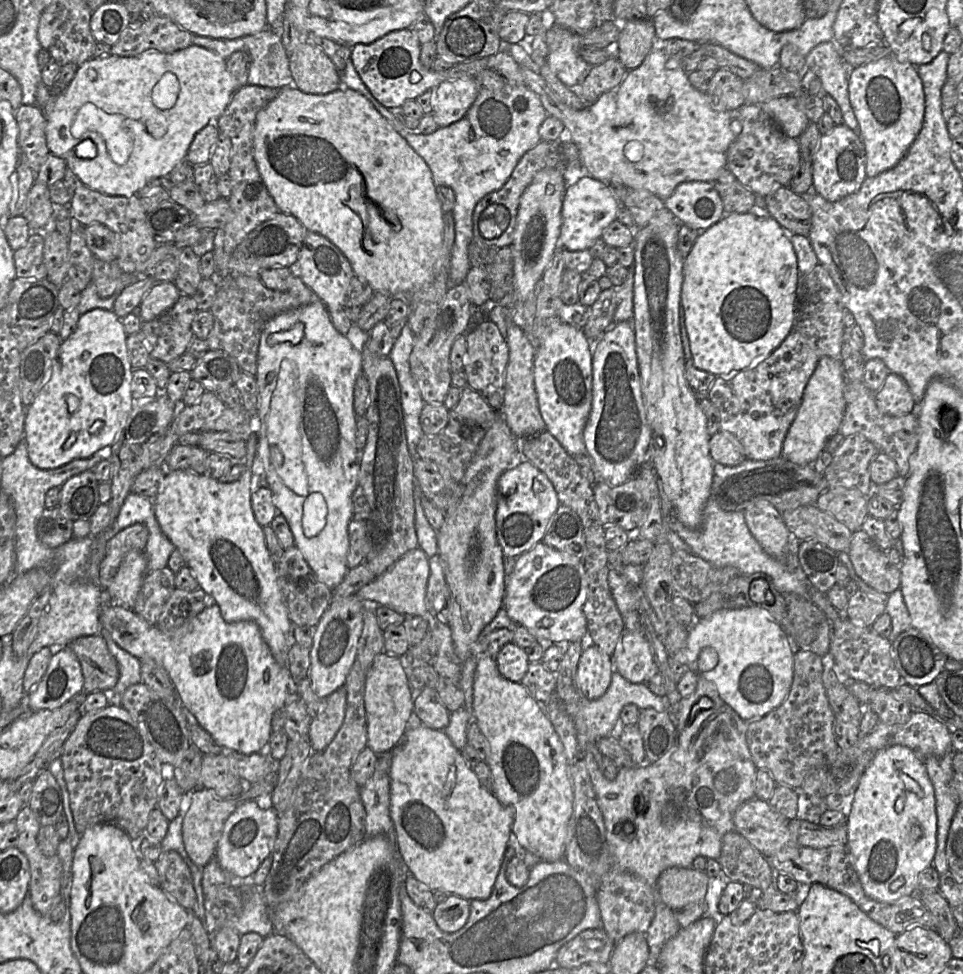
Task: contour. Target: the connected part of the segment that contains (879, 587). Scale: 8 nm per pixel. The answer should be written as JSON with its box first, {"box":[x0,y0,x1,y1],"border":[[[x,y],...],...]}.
{"box":[848,530,900,595],"border":[[[863,530],[853,533],[848,555],[857,576],[869,587],[887,595],[900,588],[900,570]]]}

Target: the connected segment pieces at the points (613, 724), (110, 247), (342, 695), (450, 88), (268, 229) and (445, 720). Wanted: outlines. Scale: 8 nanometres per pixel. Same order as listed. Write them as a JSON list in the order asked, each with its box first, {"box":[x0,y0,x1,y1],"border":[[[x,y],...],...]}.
[{"box":[581,670,669,742],"border":[[[617,670],[612,674],[611,683],[603,696],[596,700],[582,697],[581,715],[586,725],[587,738],[589,742],[595,742],[603,737],[613,736],[619,739],[620,735],[620,713],[627,704],[634,704],[640,710],[652,708],[656,711],[669,711],[667,696],[654,694],[647,683],[631,683],[626,680]]]},{"box":[84,223,119,261],"border":[[[92,223],[84,227],[84,235],[92,254],[103,261],[116,261],[119,254],[119,238],[103,224]]]},{"box":[308,687,347,752],"border":[[[340,687],[326,698],[323,709],[310,724],[308,740],[313,751],[322,752],[340,729],[346,710],[347,692]]]},{"box":[431,77,479,127],"border":[[[475,77],[446,80],[433,89],[431,114],[438,127],[446,127],[462,119],[475,101],[479,89]]]},{"box":[229,212,307,277],"border":[[[278,212],[252,230],[234,250],[229,268],[231,275],[258,277],[259,273],[271,267],[290,267],[297,260],[307,230],[293,216]]]},{"box":[414,686,450,730],"border":[[[426,686],[414,701],[414,714],[421,723],[435,730],[444,730],[450,722],[450,712],[438,692]]]}]

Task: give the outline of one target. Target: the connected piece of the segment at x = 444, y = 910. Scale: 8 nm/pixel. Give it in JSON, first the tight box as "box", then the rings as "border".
{"box":[432,895,469,933],"border":[[[451,895],[446,901],[437,904],[432,912],[437,926],[445,933],[460,930],[466,924],[469,914],[469,901],[456,895]]]}

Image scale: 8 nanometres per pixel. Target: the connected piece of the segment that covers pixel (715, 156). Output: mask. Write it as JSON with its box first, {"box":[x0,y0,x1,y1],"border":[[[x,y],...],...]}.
{"box":[520,41,736,201],"border":[[[656,41],[655,48],[649,52],[637,68],[627,72],[622,82],[616,88],[601,94],[595,102],[587,104],[581,110],[572,109],[563,103],[540,74],[533,72],[527,67],[520,67],[525,86],[538,95],[549,115],[555,116],[564,124],[567,136],[578,147],[581,165],[584,170],[594,178],[607,183],[609,186],[627,186],[629,189],[648,190],[661,200],[665,201],[673,194],[675,188],[680,183],[692,181],[713,182],[720,175],[720,172],[724,168],[727,168],[727,150],[736,138],[736,135],[731,130],[731,122],[733,119],[730,118],[729,112],[717,111],[710,106],[708,94],[699,92],[690,84],[688,74],[682,70],[675,60],[665,53],[661,48],[661,42]]]}

